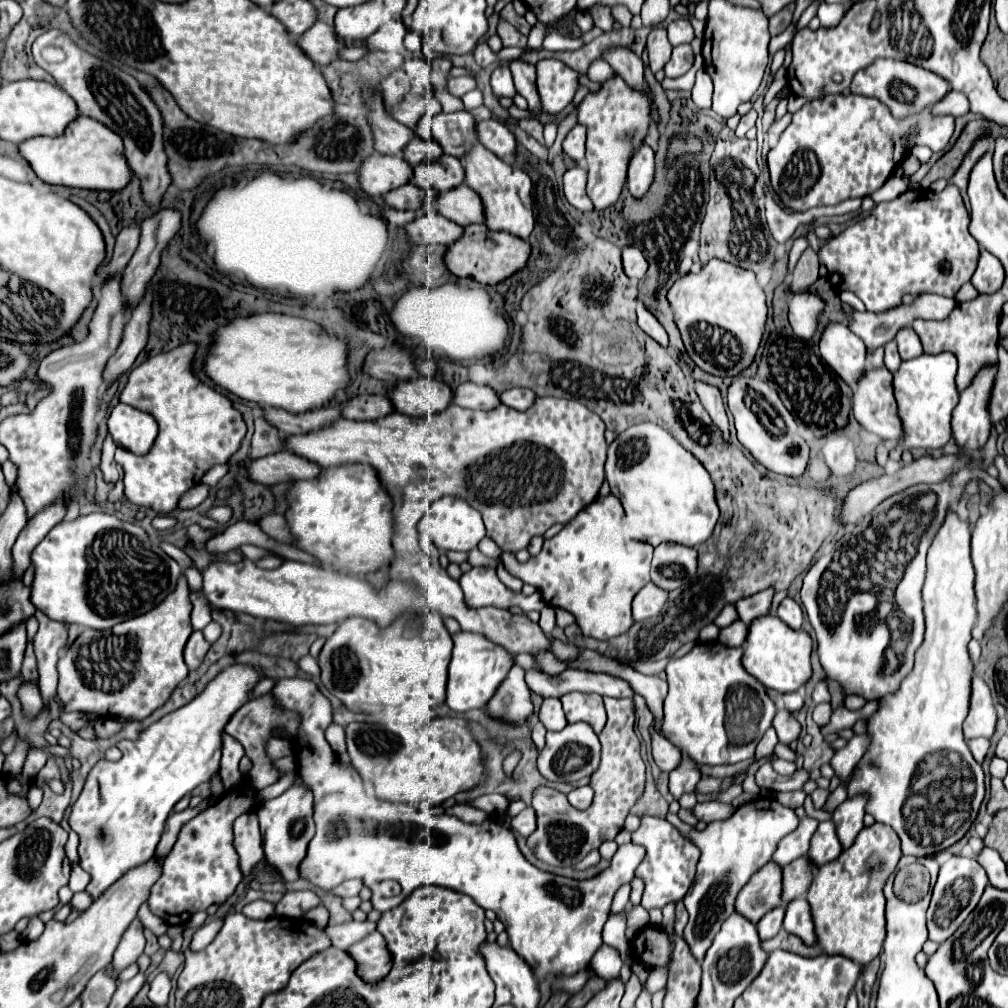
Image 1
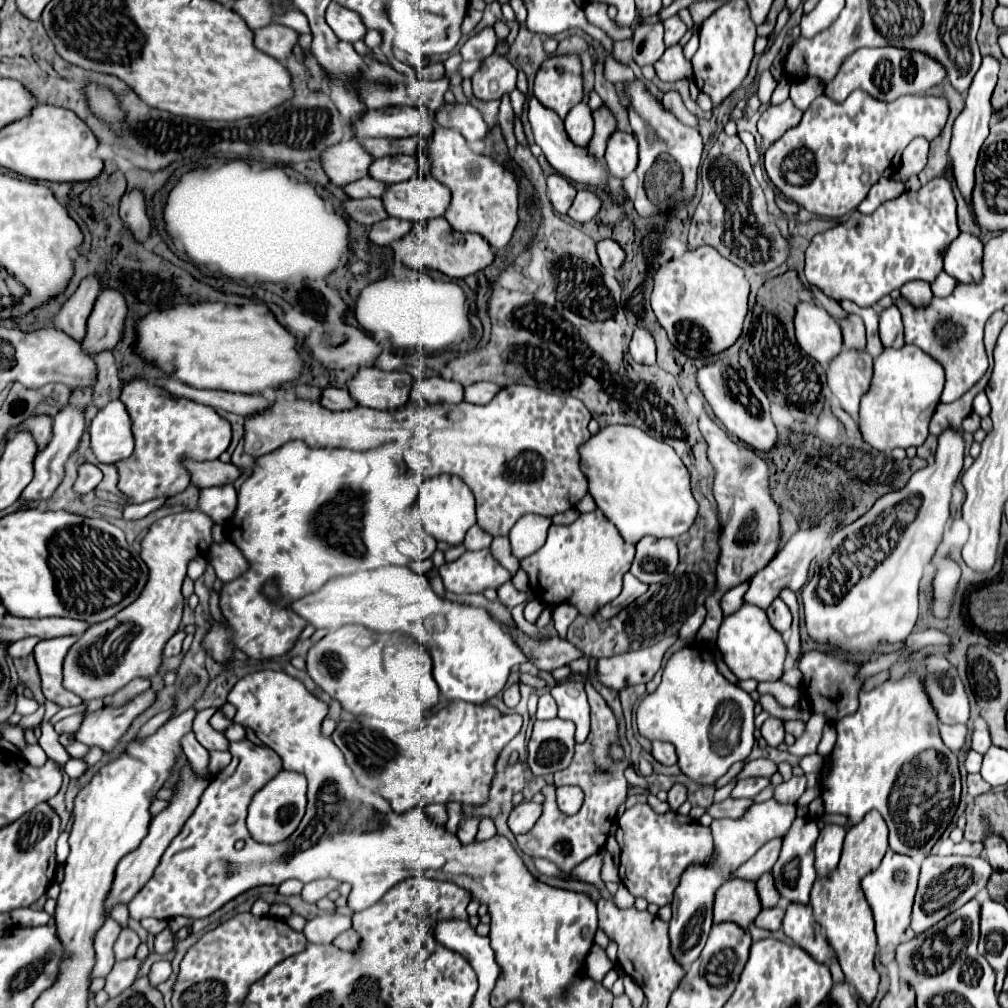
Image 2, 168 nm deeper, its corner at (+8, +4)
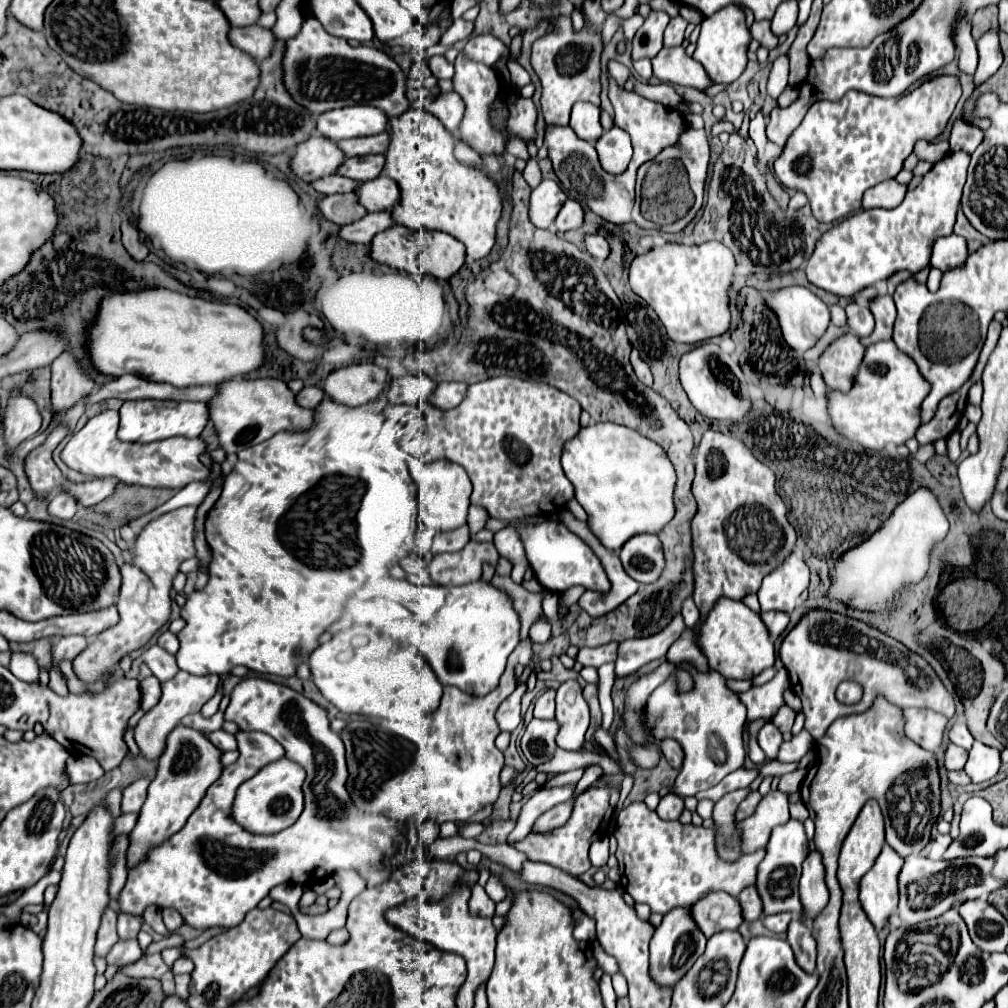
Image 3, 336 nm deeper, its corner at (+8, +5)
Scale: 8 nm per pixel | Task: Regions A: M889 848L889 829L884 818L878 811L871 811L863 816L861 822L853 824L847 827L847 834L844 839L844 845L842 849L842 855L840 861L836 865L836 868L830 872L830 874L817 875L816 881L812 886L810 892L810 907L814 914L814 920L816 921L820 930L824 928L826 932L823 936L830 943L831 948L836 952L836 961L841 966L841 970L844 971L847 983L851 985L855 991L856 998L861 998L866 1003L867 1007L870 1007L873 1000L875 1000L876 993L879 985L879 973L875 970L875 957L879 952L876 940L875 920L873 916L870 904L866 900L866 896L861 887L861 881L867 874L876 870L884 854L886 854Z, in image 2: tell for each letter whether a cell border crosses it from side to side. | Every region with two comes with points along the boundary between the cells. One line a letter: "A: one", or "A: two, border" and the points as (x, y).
A: one

